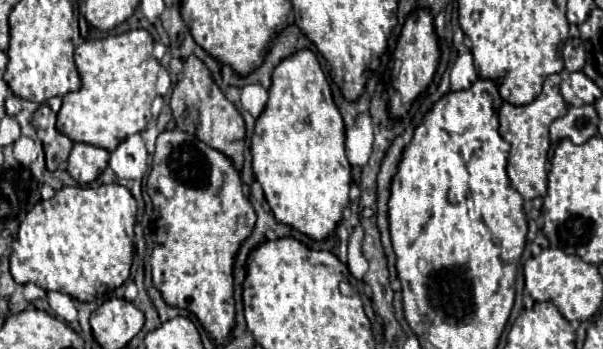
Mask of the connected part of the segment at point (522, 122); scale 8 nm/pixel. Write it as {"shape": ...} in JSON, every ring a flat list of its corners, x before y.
{"shape":[[560,74,548,76,540,96,526,106,512,106,504,102,500,108,500,134,512,146,506,174,508,174,510,186,518,190,524,200,534,200,546,194,546,176,548,176,546,162,548,162,548,150,550,150,548,128,556,118,566,114,566,102,560,96,560,80,562,80]]}

